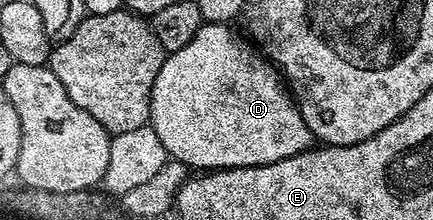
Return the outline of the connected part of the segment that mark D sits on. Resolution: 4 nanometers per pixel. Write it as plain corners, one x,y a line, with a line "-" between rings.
205,23
190,37
187,45
182,49
171,52
165,58
162,69
154,81
152,90
152,117
150,126
154,133
158,133
158,141
166,148
169,156
175,162
185,163
189,169
223,169
225,167
261,167
282,161
286,157
294,157
298,153
309,150
314,140
306,121
302,121
302,113
296,108
296,100
292,98
285,80
278,74
277,68
255,46
243,43
238,36
232,32
233,28
227,23

